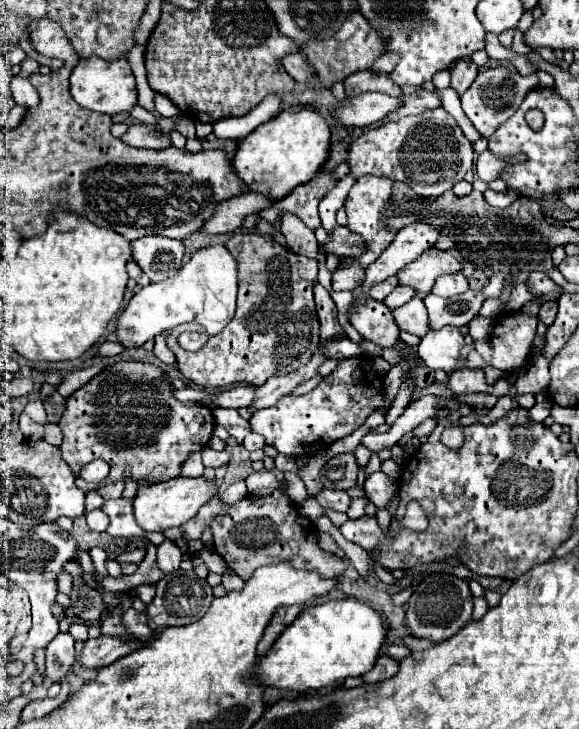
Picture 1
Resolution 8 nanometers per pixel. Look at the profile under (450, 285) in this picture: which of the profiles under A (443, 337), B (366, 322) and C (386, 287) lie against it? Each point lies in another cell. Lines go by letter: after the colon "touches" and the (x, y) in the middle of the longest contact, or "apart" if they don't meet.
A: apart
B: apart
C: apart

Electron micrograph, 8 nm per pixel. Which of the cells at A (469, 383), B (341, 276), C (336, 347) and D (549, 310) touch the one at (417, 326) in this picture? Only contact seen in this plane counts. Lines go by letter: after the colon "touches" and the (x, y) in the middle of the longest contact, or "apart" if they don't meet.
A: apart
B: apart
C: apart
D: apart

